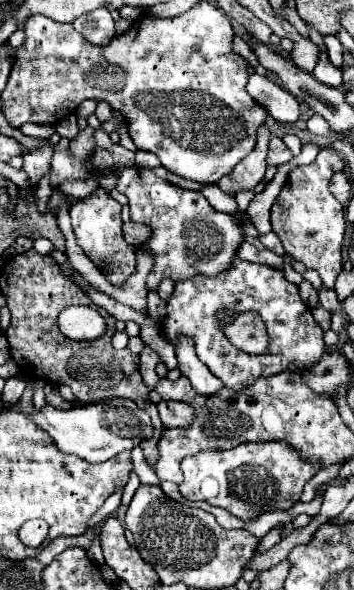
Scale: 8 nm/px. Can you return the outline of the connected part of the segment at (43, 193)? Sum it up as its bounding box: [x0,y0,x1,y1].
[35,168,54,213]

